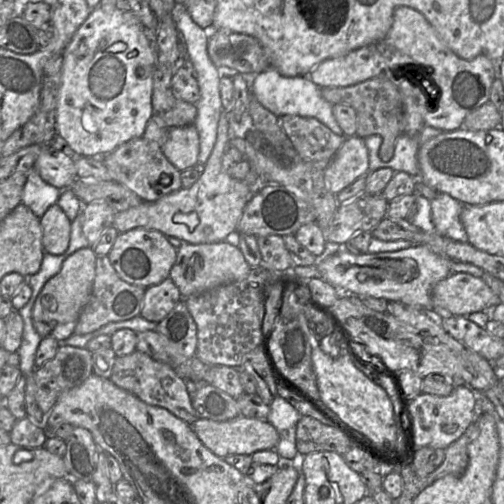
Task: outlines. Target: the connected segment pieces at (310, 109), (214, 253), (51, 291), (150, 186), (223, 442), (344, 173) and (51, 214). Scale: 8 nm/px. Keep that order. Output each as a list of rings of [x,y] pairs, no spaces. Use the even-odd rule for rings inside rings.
[[[267,68],[251,78],[251,93],[263,107],[277,117],[295,115],[316,118],[335,134],[343,135],[334,117],[333,105],[323,98],[321,88],[308,76],[287,77],[273,68]]]
[[[232,239],[205,244],[189,244],[181,241],[169,277],[178,287],[182,298],[188,298],[226,283],[244,280],[250,270],[251,267],[240,249],[232,244]]]
[[[93,247],[75,251],[65,259],[59,273],[49,279],[43,286],[32,309],[33,326],[42,338],[64,341],[73,335],[80,313],[92,292],[96,256]]]
[[[143,137],[124,143],[111,153],[103,156],[102,159],[112,177],[112,181],[124,185],[145,202],[157,201],[182,188],[181,171],[165,157],[162,145]]]
[[[242,415],[222,422],[196,419],[191,427],[204,446],[222,459],[234,454],[252,455],[257,451],[275,449],[280,438],[276,428],[267,420],[248,418]]]
[[[345,138],[334,158],[324,170],[327,188],[337,195],[358,178],[369,173],[369,154],[363,138]]]
[[[57,203],[48,208],[40,224],[44,251],[52,255],[63,254],[69,246],[71,221]]]

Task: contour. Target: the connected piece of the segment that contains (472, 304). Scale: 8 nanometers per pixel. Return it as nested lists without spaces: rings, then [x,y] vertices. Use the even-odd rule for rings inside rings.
[[[451,273],[434,286],[431,298],[435,310],[452,316],[490,312],[499,303],[498,297],[481,278],[468,273]]]

